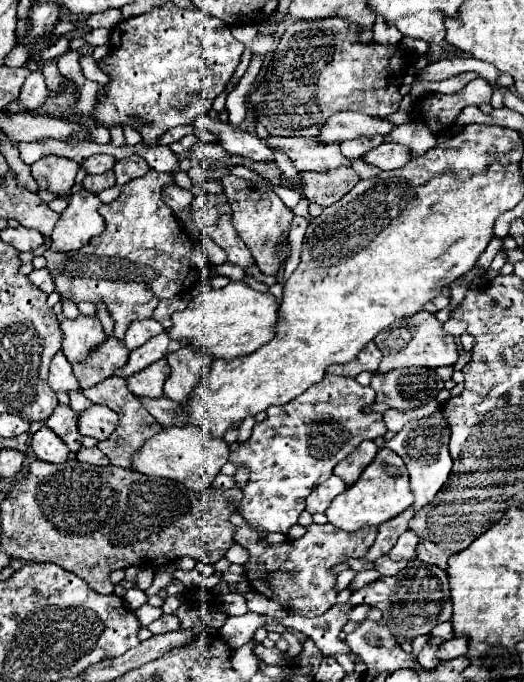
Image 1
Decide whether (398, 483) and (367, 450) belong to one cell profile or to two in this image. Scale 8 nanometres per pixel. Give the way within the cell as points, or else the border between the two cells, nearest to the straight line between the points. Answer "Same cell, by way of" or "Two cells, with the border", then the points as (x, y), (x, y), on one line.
Two cells, with the border (347, 487), (352, 486), (352, 484), (358, 481), (366, 466), (376, 457), (379, 448)

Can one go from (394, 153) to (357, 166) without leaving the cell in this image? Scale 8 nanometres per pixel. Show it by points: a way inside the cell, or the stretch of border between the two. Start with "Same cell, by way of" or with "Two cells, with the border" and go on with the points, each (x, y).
Two cells, with the border (361, 159), (364, 162), (371, 164), (372, 166), (376, 166), (376, 168), (379, 168), (381, 171)

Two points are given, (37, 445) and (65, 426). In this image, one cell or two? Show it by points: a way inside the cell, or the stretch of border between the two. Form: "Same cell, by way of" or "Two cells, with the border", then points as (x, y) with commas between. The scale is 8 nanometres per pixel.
Two cells, with the border (46, 425), (52, 428), (57, 435), (60, 435), (60, 438), (64, 439), (64, 442), (70, 449), (71, 456)

